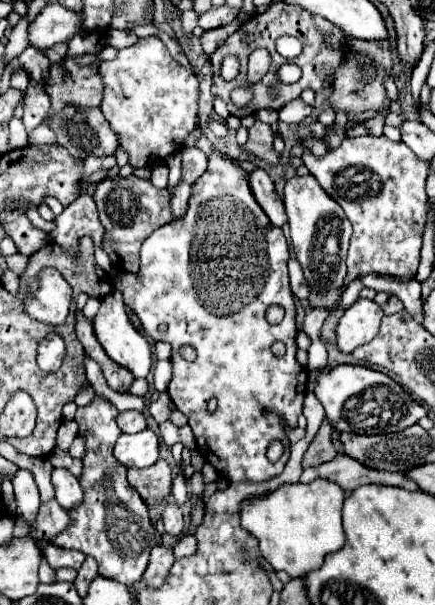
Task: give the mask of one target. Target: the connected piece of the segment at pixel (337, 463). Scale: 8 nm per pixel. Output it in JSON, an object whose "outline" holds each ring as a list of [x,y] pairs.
{"outline":[[[337,455],[335,459],[331,459],[327,463],[321,463],[317,467],[307,467],[299,481],[309,483],[309,481],[313,481],[317,477],[335,481],[345,491],[353,491],[353,489],[357,489],[359,485],[365,485],[365,483],[395,485],[395,487],[403,487],[403,489],[409,489],[409,491],[417,491],[419,489],[403,473],[371,471],[369,467],[363,467],[363,463],[355,463],[355,459],[351,459],[349,455]]]}

